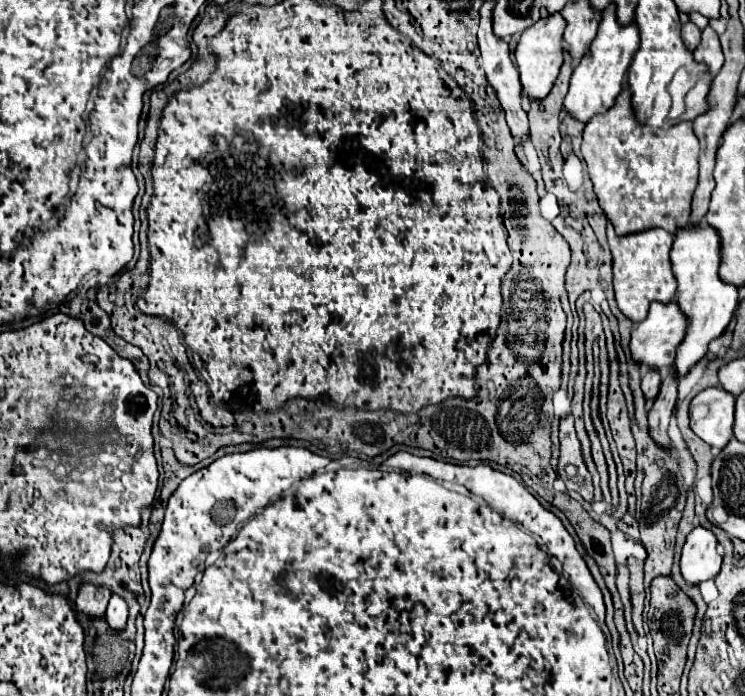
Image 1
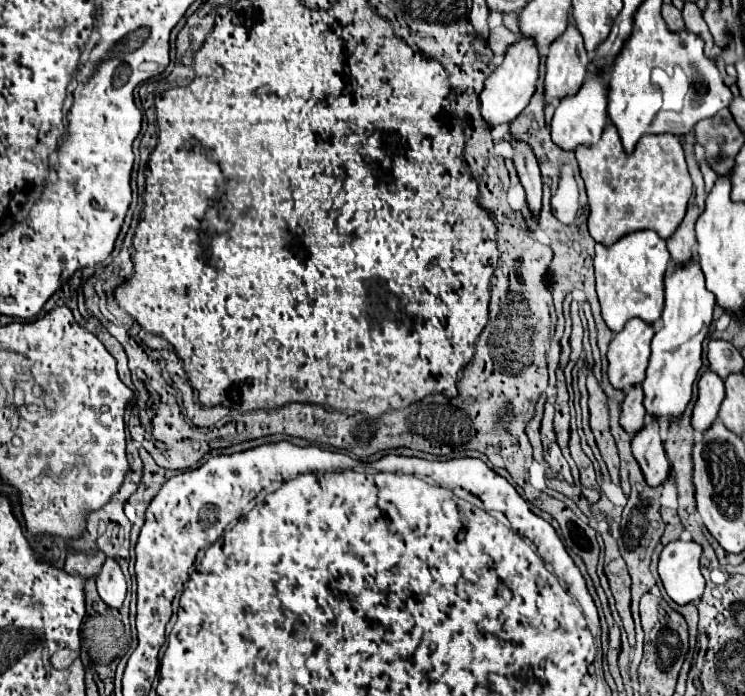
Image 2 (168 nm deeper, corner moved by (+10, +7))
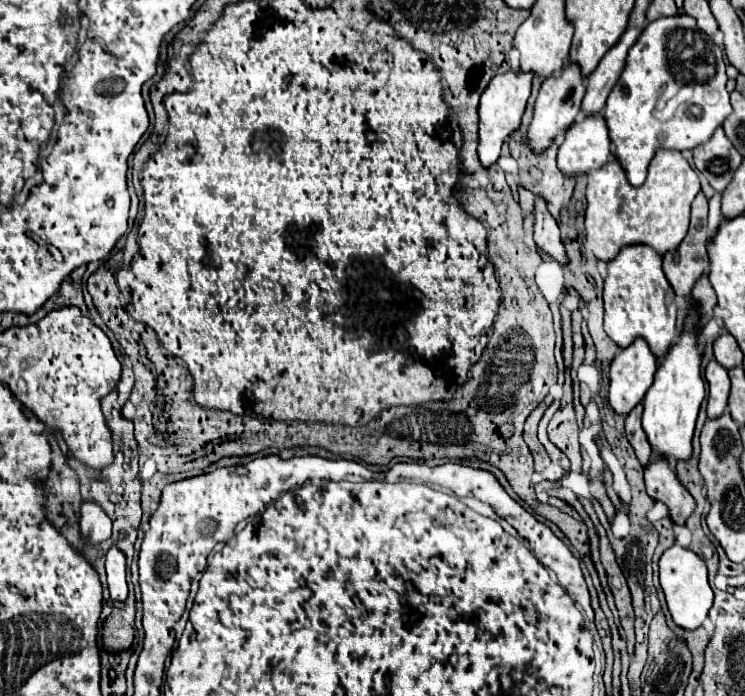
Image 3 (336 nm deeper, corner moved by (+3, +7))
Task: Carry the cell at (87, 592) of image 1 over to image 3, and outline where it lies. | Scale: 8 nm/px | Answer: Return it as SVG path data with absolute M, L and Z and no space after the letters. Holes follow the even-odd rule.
M82 503L80 509L80 537L88 547L96 547L102 541L110 539L112 521L96 503Z

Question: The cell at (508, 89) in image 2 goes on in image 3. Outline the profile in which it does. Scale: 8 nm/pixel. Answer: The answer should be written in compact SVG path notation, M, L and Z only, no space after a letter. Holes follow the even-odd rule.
M506 71L502 75L492 77L488 87L484 89L480 97L480 145L478 145L478 155L484 167L490 167L498 155L504 139L520 127L526 101L530 97L532 89L532 73L520 73L520 71Z

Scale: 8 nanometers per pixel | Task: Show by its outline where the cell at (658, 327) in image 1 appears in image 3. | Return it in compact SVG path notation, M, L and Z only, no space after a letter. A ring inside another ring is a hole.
M634 339L626 349L620 349L610 363L610 391L608 401L620 415L642 401L652 385L658 359L644 339Z

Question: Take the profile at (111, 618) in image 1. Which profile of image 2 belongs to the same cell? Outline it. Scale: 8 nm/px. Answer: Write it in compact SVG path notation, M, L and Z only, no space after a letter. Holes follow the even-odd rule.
M113 557L105 559L105 563L97 575L97 591L109 607L119 609L123 605L127 589L125 589L125 575L123 575L117 559L113 559Z

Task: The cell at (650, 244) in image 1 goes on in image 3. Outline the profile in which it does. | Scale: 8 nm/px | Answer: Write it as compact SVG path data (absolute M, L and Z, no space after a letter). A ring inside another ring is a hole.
M628 245L624 247L614 261L606 263L608 275L604 279L604 331L608 333L608 337L620 345L620 347L628 347L628 343L636 337L644 337L648 341L648 345L652 347L656 357L662 357L668 347L674 343L676 339L676 295L674 289L670 287L664 271L662 271L662 257L660 253L656 253L656 249L652 249L650 245Z

